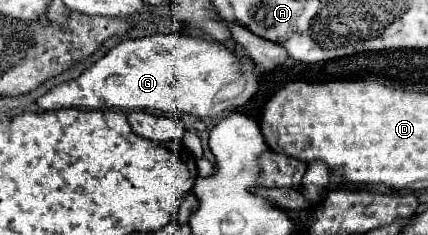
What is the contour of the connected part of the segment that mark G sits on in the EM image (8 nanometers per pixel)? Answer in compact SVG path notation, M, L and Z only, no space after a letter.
M149 35L143 39L123 39L113 49L105 53L99 61L95 61L81 77L75 81L67 81L45 93L37 99L39 109L65 109L65 107L89 107L89 109L121 109L143 110L159 109L165 113L189 113L199 119L217 117L225 109L233 109L245 105L251 95L257 91L257 77L253 75L253 61L245 57L237 57L227 51L223 45L207 41L203 37L191 35Z

